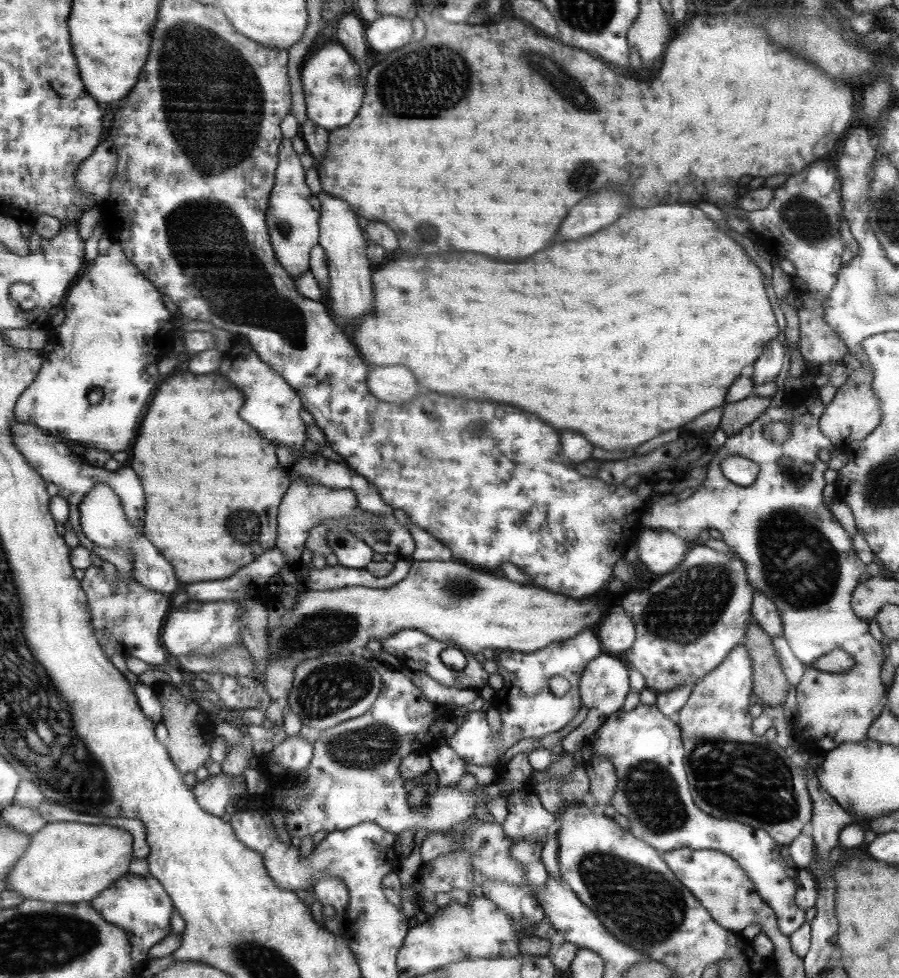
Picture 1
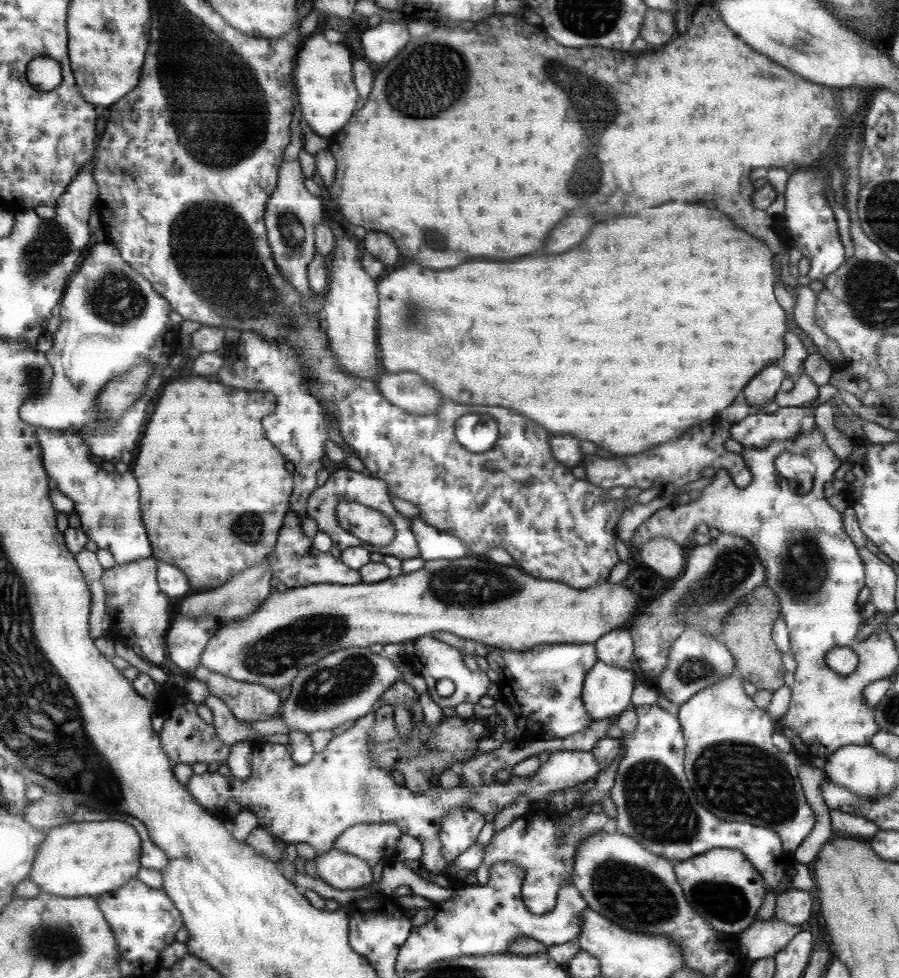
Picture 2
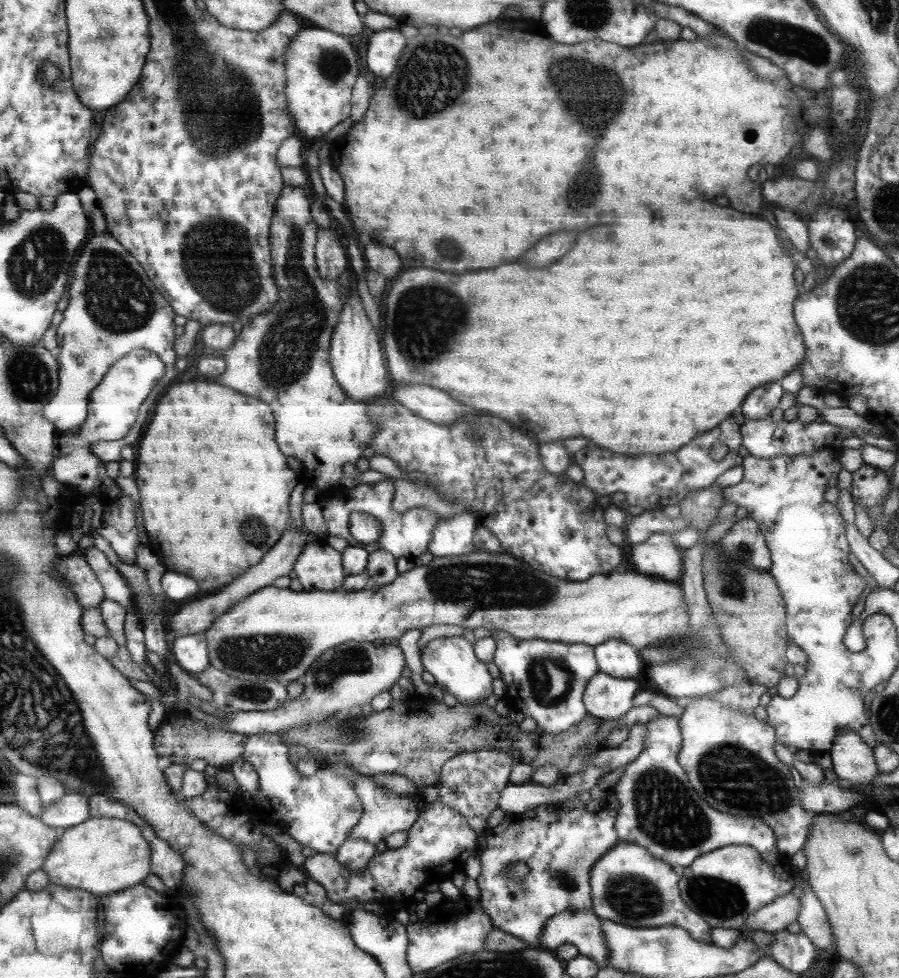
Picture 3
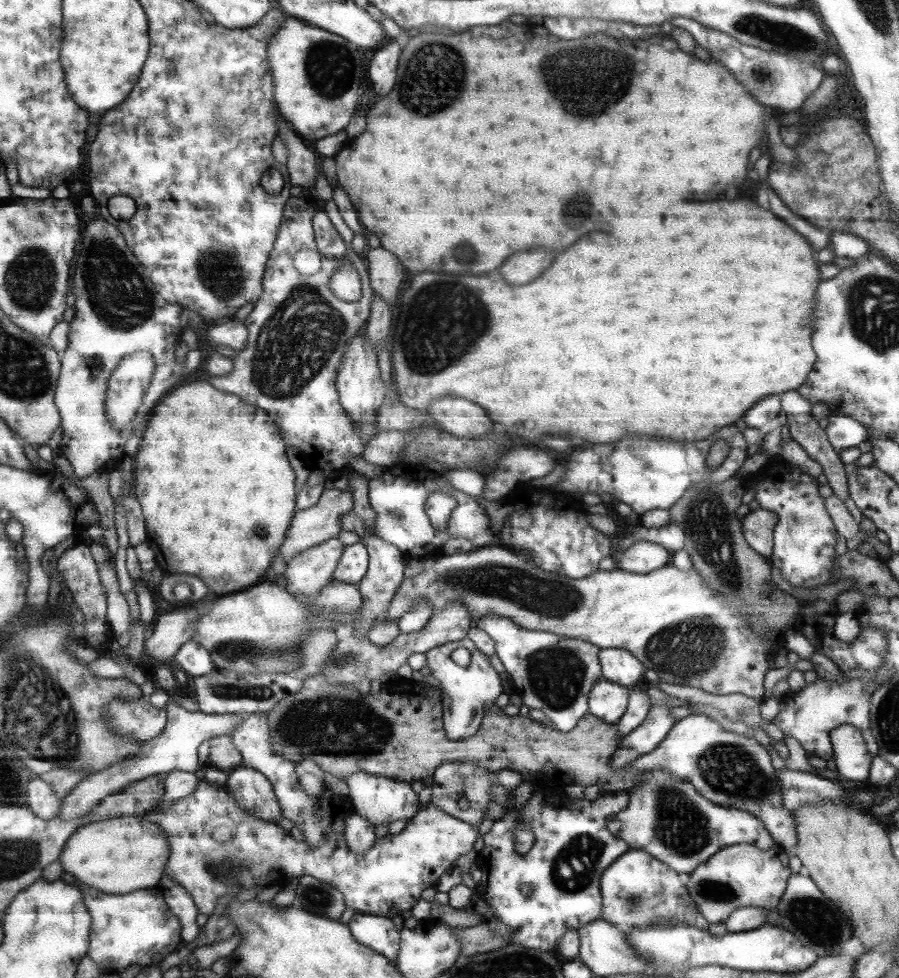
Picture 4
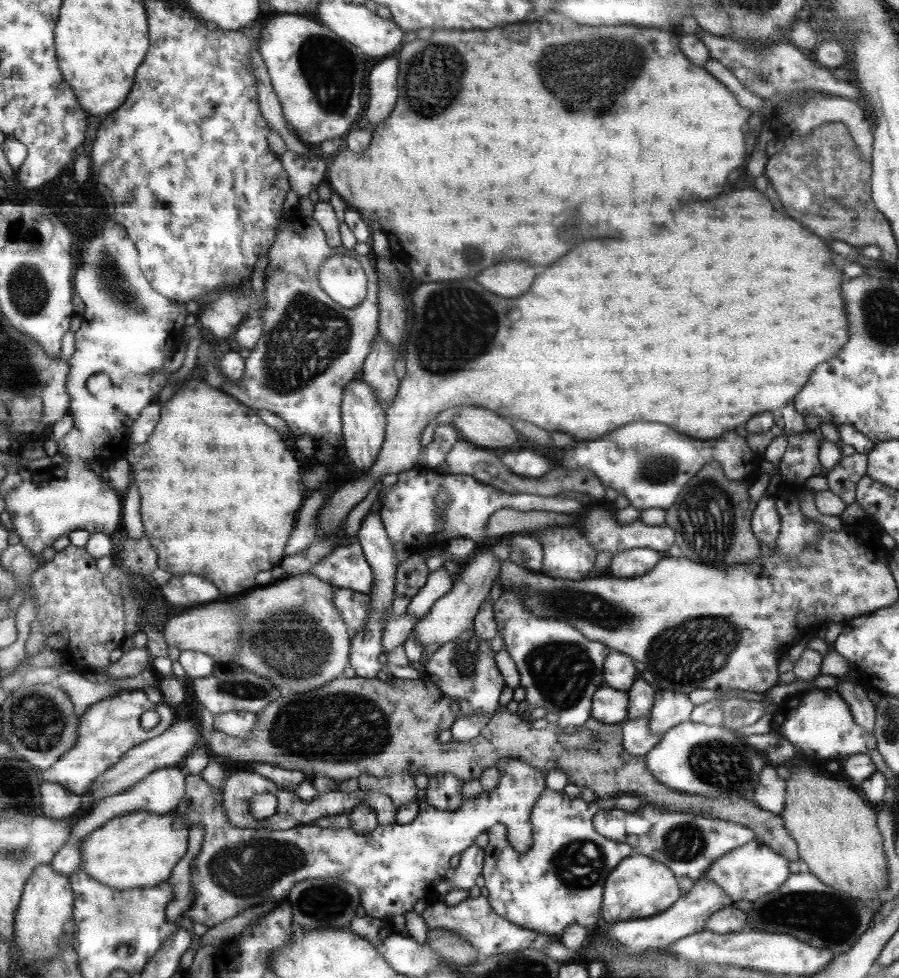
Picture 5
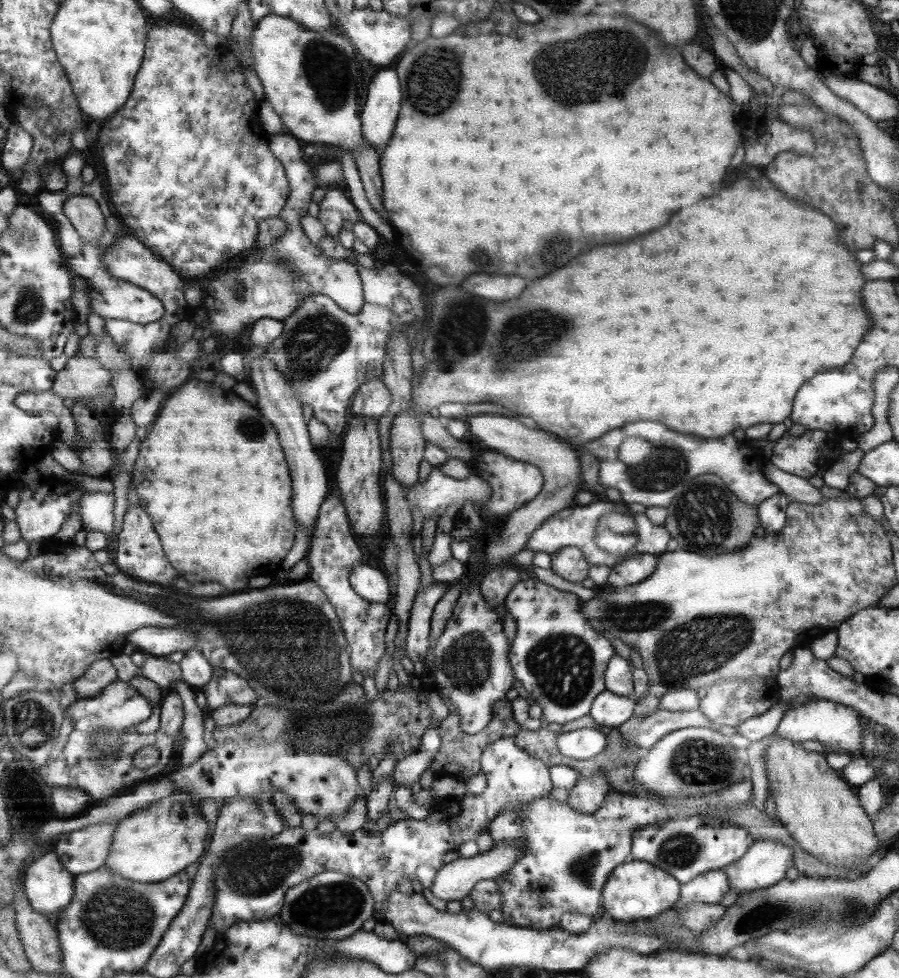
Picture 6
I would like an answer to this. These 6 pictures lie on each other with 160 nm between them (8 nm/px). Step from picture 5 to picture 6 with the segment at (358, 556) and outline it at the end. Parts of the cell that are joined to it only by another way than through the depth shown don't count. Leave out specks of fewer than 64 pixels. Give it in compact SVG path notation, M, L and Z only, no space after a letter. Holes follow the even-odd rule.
M359 562L350 568L349 581L354 591L363 597L363 600L386 603L389 591L385 572L379 572L375 568Z

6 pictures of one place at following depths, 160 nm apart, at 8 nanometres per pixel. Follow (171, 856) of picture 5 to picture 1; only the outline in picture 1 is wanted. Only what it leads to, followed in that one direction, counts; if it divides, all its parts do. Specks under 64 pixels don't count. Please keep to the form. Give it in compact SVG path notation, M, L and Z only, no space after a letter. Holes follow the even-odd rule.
M88 822L47 823L33 835L31 848L15 863L6 886L18 892L24 900L43 900L43 902L87 903L97 899L103 891L113 886L117 880L129 872L129 864L134 858L134 837L125 828L94 824Z

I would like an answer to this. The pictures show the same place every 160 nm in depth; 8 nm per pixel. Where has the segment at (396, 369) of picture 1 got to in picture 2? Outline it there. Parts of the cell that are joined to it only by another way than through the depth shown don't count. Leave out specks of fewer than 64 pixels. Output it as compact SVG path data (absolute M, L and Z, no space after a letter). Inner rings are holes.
M380 373L375 381L378 391L392 405L405 412L423 416L441 406L443 398L418 373Z

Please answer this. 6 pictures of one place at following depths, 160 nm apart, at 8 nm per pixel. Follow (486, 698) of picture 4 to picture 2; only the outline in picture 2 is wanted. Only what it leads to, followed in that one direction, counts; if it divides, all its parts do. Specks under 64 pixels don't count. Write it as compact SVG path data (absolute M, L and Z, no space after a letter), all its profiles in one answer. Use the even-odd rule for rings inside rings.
M425 635L417 639L411 638L401 643L403 647L402 659L409 662L412 666L412 670L417 675L423 677L426 684L426 692L431 697L431 700L437 704L441 709L445 707L454 708L462 702L469 702L475 704L482 696L486 695L487 686L489 686L489 679L485 672L477 669L476 671L469 671L463 663L463 652L460 649L447 645L432 635ZM441 678L447 678L454 684L454 691L451 696L447 698L441 698L435 693L435 683Z

